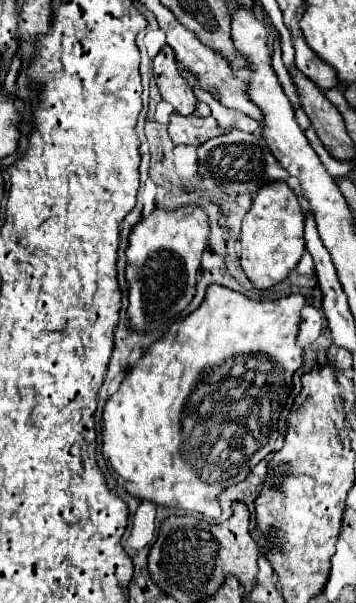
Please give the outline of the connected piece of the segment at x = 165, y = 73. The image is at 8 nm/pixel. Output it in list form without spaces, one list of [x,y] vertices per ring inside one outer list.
[[[165,45],[153,59],[153,73],[157,79],[157,87],[161,97],[173,105],[173,109],[181,115],[191,115],[195,111],[195,95],[193,89],[183,81],[175,67],[175,53],[169,45]]]

